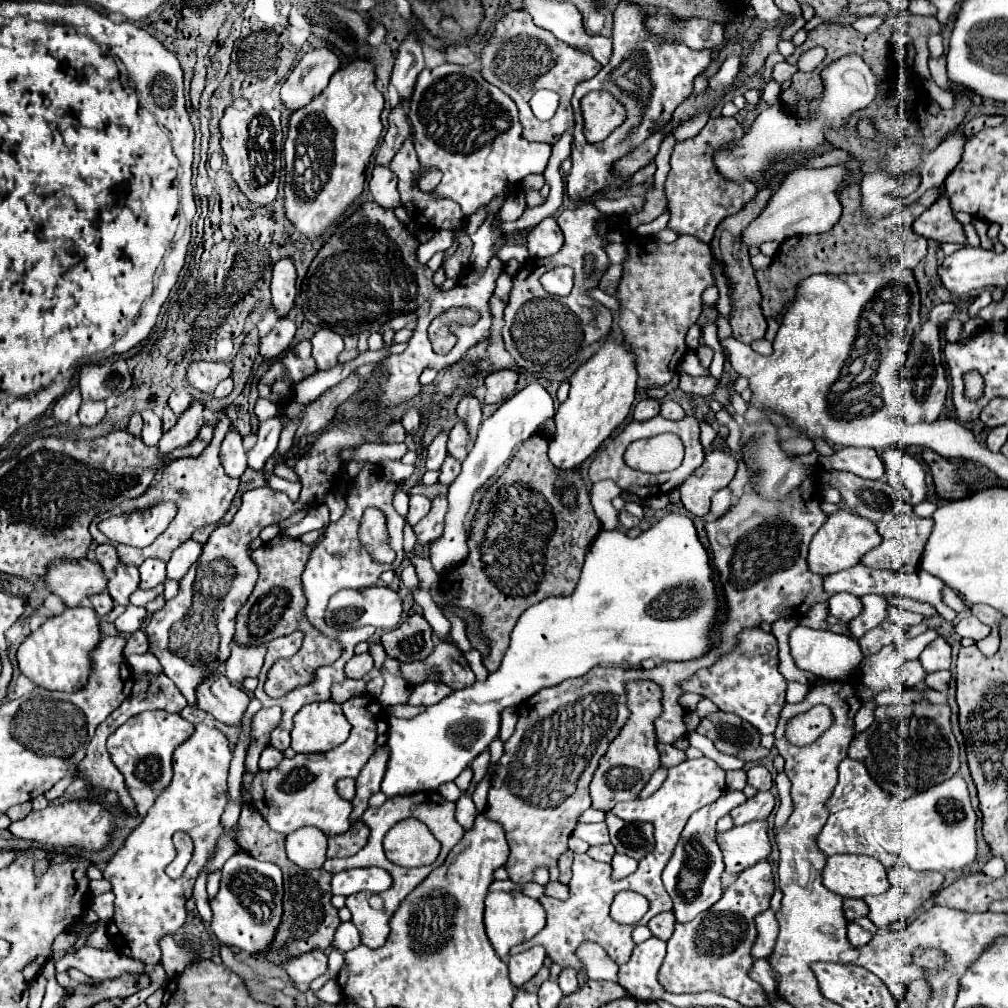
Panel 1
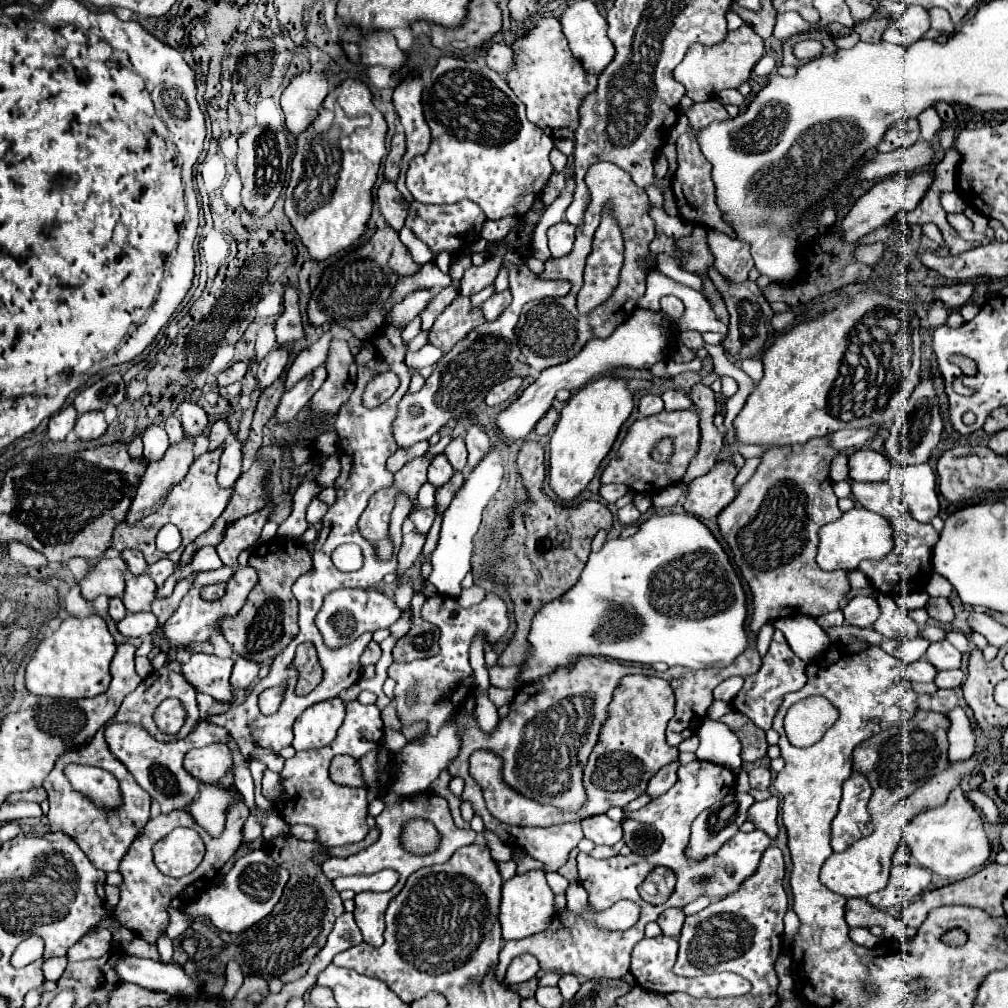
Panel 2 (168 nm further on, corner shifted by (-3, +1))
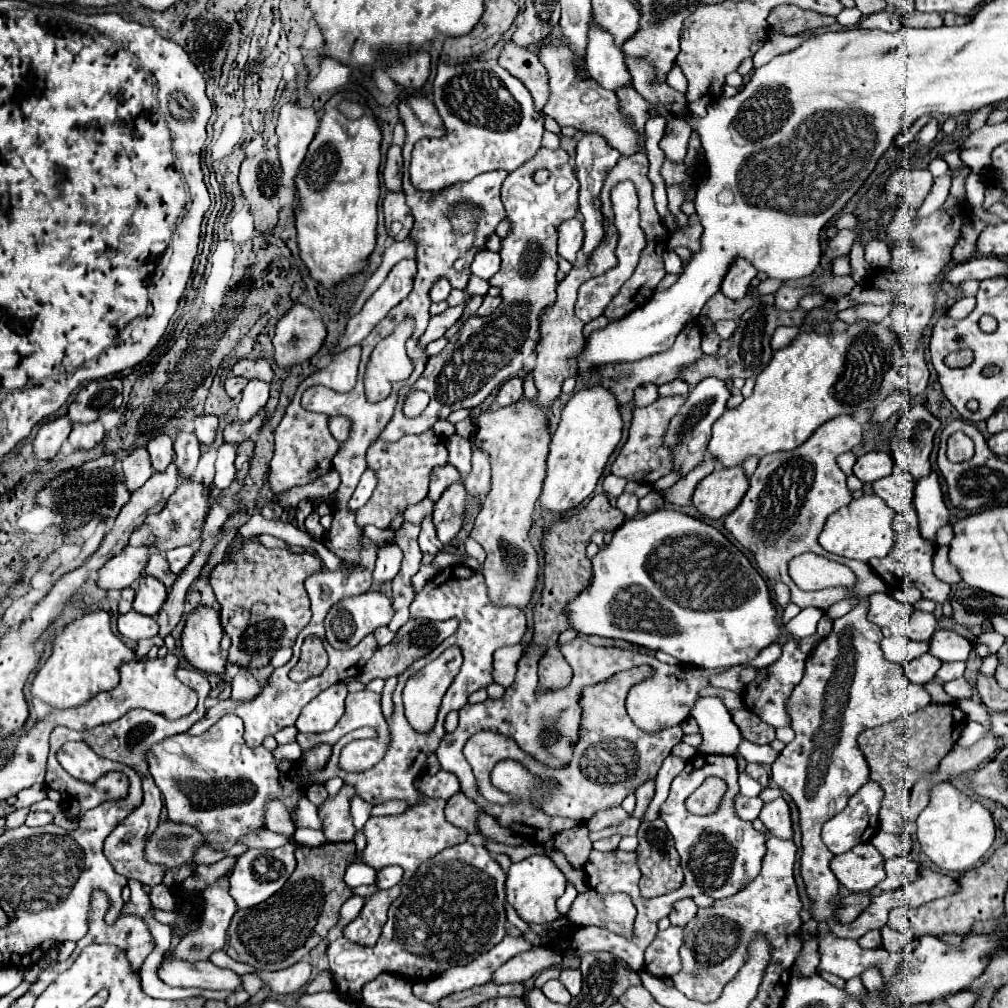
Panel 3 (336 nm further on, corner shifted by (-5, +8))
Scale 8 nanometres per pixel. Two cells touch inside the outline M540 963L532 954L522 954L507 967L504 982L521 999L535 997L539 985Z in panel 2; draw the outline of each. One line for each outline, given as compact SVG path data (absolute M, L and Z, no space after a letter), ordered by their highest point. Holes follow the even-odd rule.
M522 954L515 957L507 967L504 982L508 986L514 986L532 980L539 974L541 974L541 971L537 958L532 954Z
M539 976L534 977L532 980L527 980L514 986L509 986L514 992L519 994L521 999L529 999L535 997L536 990L539 985Z

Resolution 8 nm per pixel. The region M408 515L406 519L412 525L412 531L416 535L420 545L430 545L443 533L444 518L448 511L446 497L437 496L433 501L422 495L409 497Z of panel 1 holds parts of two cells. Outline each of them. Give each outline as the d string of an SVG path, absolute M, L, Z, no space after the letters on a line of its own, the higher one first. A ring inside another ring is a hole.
M418 494L410 496L409 499L410 508L406 519L413 526L430 512L431 502L427 497Z
M437 496L431 501L430 512L412 527L412 531L414 531L417 542L420 543L420 545L430 545L432 541L442 535L444 518L447 511L448 503L446 497Z

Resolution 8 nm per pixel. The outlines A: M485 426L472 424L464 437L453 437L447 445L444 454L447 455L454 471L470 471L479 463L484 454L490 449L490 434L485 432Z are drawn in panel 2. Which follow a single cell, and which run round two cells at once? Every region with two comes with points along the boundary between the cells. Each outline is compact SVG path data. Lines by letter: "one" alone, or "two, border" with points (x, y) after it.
A: two, border (464, 437), (467, 451), (467, 469)

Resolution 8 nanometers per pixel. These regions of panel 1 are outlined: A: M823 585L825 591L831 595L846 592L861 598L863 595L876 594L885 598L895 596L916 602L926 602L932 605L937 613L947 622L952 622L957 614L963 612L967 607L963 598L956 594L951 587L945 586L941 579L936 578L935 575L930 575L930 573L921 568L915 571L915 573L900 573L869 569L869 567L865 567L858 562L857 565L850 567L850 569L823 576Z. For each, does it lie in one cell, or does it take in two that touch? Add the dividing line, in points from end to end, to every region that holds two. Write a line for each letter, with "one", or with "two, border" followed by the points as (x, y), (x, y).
A: two, border (945, 586), (941, 589), (941, 599), (956, 614)

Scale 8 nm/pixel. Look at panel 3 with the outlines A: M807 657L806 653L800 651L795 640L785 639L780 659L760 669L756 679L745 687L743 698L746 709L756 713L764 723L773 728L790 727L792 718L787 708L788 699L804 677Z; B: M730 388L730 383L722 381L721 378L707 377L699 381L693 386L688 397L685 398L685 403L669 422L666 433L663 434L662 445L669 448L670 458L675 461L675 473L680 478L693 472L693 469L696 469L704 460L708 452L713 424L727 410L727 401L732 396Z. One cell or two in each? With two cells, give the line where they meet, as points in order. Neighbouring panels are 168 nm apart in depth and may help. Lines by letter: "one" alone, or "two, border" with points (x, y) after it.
A: one
B: one

